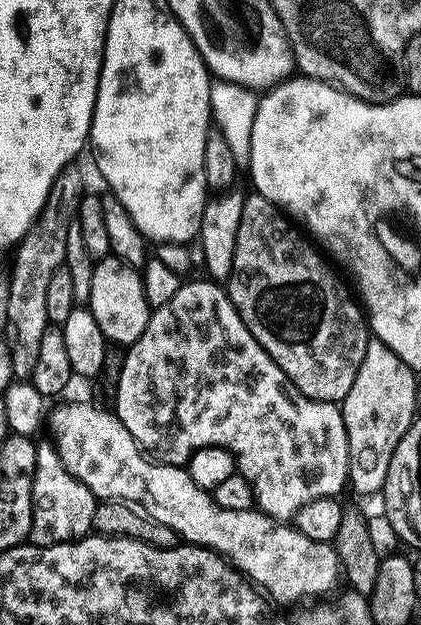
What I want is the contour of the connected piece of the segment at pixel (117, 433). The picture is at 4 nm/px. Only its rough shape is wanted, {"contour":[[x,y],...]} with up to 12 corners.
{"contour":[[50,408],[53,450],[279,603],[340,582],[331,543],[219,507],[110,410]]}

